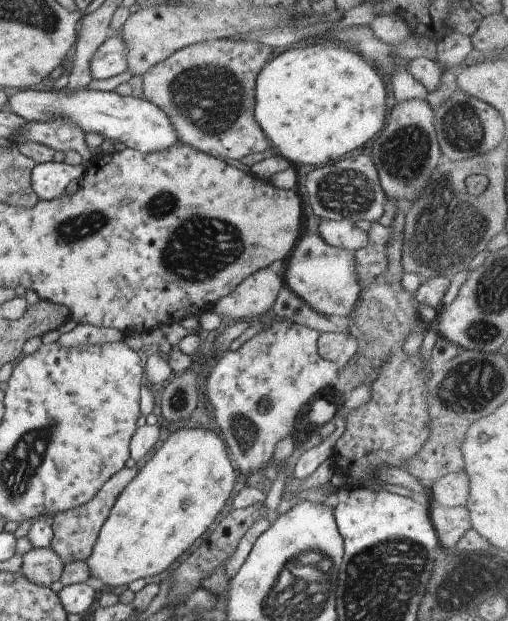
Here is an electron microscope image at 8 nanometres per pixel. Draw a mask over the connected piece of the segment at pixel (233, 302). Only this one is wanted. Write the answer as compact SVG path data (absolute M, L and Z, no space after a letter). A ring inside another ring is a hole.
M269 268L257 269L247 275L234 289L230 290L224 297L216 300L212 307L208 309L220 317L230 317L234 320L256 319L272 307L278 290L284 285L282 276L275 275Z

